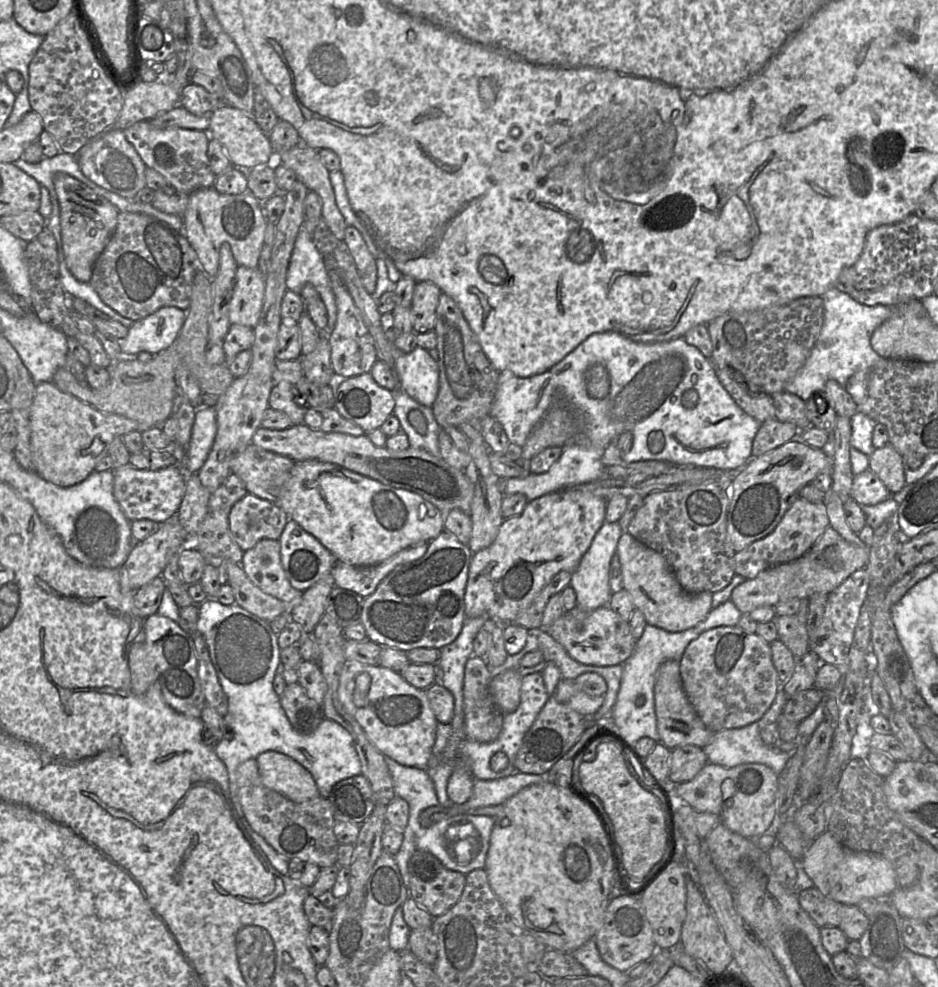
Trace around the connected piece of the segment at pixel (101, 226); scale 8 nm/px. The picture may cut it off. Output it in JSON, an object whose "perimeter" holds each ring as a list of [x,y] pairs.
{"perimeter":[[[66,173],[55,174],[54,187],[60,206],[61,240],[66,266],[78,281],[89,283],[94,264],[114,233],[119,211],[106,198]]]}

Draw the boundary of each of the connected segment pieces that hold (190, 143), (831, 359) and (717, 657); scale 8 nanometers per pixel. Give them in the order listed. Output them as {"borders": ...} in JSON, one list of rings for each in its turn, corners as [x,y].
{"borders":[[[[143,120],[127,127],[123,133],[144,164],[160,173],[177,190],[190,194],[214,185],[216,175],[210,168],[207,155],[211,139],[207,131],[179,127],[155,128],[149,120]]],[[[835,287],[829,288],[822,296],[824,323],[819,338],[811,349],[804,365],[785,385],[788,391],[806,401],[815,392],[825,390],[829,380],[836,380],[852,396],[857,405],[866,401],[868,374],[876,362],[884,360],[871,346],[874,330],[893,316],[896,306],[859,303],[849,294]]],[[[737,625],[709,629],[691,641],[680,660],[680,675],[689,702],[704,725],[714,733],[760,720],[773,703],[780,683],[772,663],[770,644]]]]}

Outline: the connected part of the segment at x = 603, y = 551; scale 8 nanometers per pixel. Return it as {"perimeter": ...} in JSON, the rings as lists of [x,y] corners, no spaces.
{"perimeter":[[[605,521],[594,536],[590,547],[582,556],[577,568],[571,573],[569,586],[574,589],[576,594],[575,608],[590,612],[608,604],[612,594],[609,587],[609,568],[622,533],[618,521]]]}

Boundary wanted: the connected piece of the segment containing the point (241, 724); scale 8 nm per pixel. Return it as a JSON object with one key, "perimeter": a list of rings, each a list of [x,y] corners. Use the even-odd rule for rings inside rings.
{"perimeter":[[[207,599],[198,605],[196,627],[206,642],[219,683],[228,700],[228,712],[224,716],[226,735],[213,749],[226,767],[229,792],[234,801],[238,796],[235,768],[248,759],[256,759],[258,755],[266,751],[285,754],[305,767],[311,773],[319,794],[323,798],[328,798],[336,783],[361,774],[361,762],[353,738],[340,724],[323,717],[319,726],[310,735],[297,733],[290,724],[280,704],[280,697],[273,689],[274,677],[281,672],[281,649],[278,646],[277,635],[270,627],[270,622],[260,619],[235,603],[223,605],[216,599]]]}

